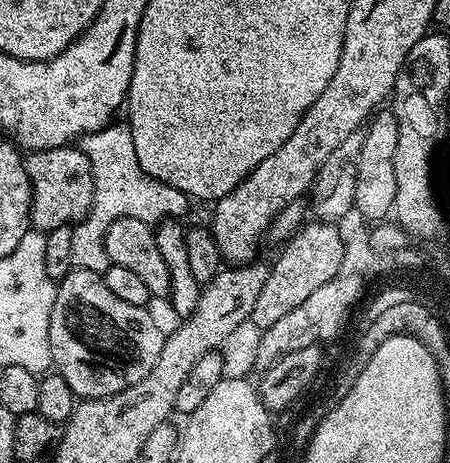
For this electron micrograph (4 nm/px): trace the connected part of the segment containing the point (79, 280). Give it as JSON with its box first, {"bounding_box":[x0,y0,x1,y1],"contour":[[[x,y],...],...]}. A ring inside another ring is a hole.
{"bounding_box":[50,268,165,400],"contour":[[[75,268],[59,280],[54,309],[50,313],[50,353],[52,367],[70,385],[70,389],[81,400],[105,399],[114,393],[122,393],[122,389],[130,389],[130,385],[138,385],[154,369],[154,361],[158,361],[158,353],[162,353],[165,328],[156,324],[148,307],[130,305],[120,300],[106,286],[103,274],[86,268]]]}

